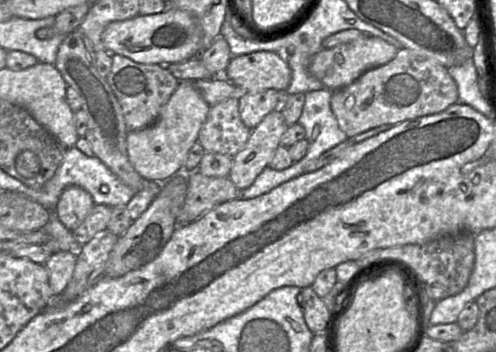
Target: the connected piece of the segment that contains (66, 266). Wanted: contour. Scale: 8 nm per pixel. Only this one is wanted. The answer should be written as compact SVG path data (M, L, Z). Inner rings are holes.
M56 251L46 261L49 284L56 297L65 290L70 282L77 261L77 251Z

